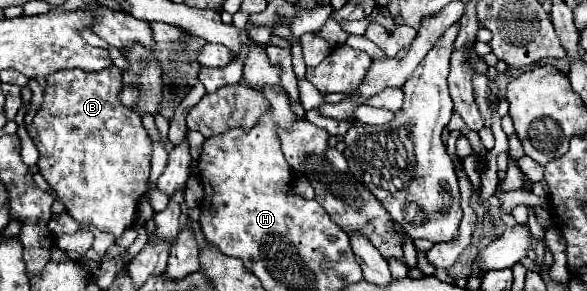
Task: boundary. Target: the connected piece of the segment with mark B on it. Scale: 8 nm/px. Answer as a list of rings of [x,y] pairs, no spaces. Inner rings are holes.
[[[115,65],[97,73],[89,73],[83,69],[55,71],[47,77],[41,109],[37,111],[33,123],[27,125],[27,131],[39,149],[39,173],[59,195],[67,213],[75,217],[81,227],[95,225],[97,229],[115,237],[119,237],[135,221],[139,201],[147,191],[153,145],[141,123],[141,117],[119,101],[119,93],[121,69]]]

